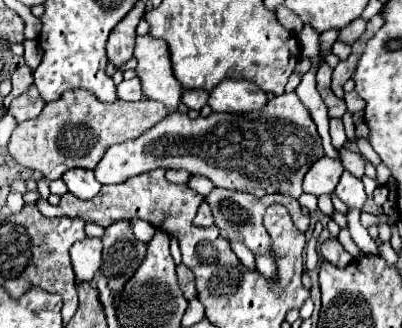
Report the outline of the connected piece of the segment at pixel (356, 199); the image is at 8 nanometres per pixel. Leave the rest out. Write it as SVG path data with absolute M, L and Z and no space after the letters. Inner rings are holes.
M350 172L342 174L342 178L340 178L334 192L348 208L362 208L364 202L366 202L366 192L364 192L362 180L352 176Z

